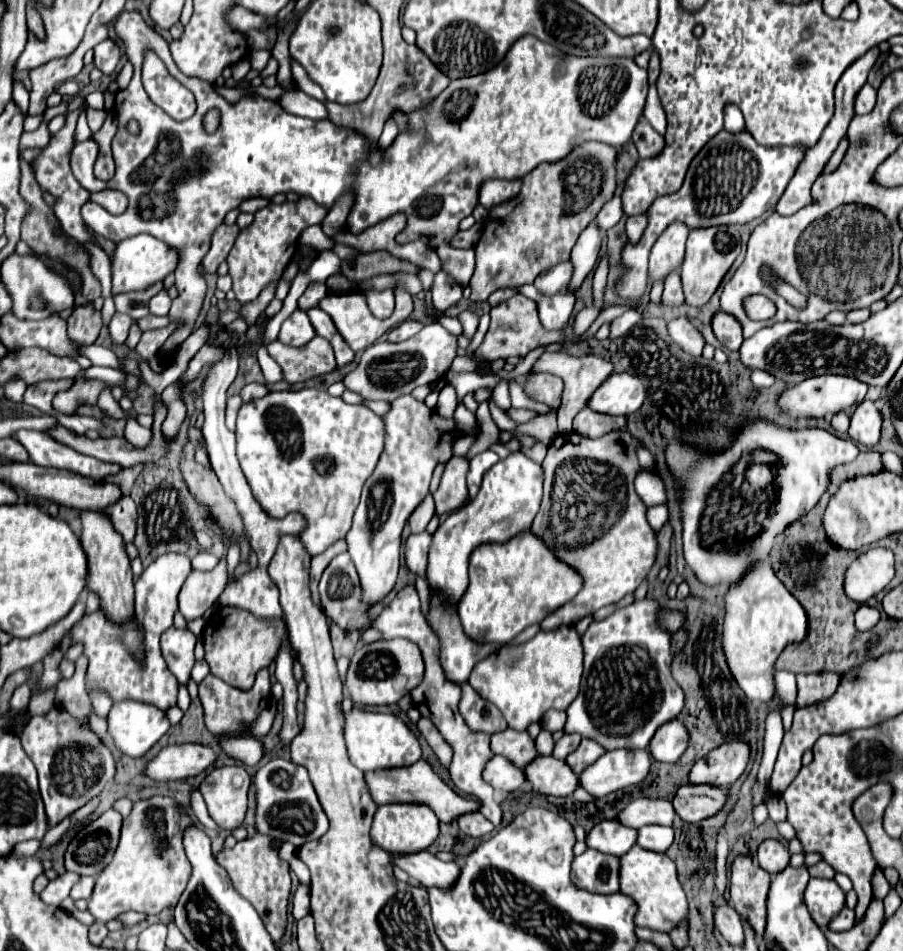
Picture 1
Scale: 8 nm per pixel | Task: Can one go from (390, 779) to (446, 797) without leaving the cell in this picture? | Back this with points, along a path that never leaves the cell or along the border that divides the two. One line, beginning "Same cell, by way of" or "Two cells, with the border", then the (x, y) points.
Same cell, by way of (418, 786)

